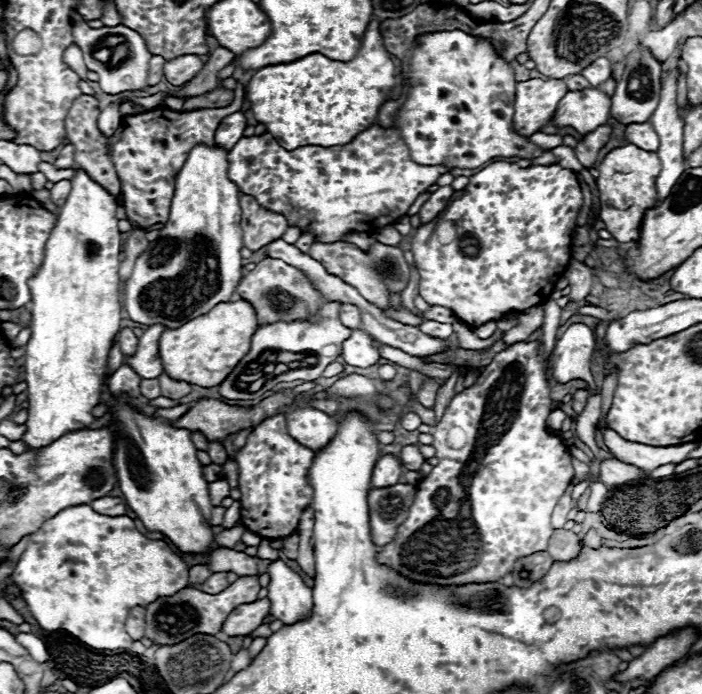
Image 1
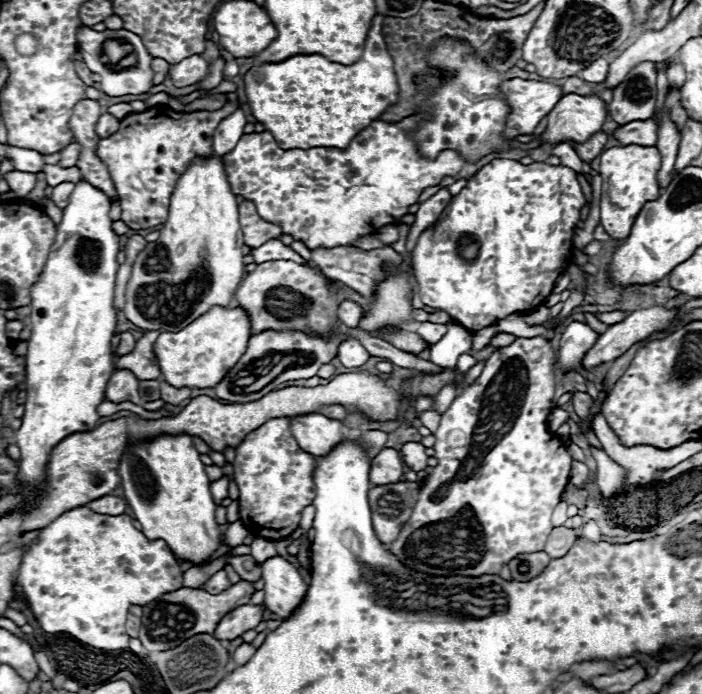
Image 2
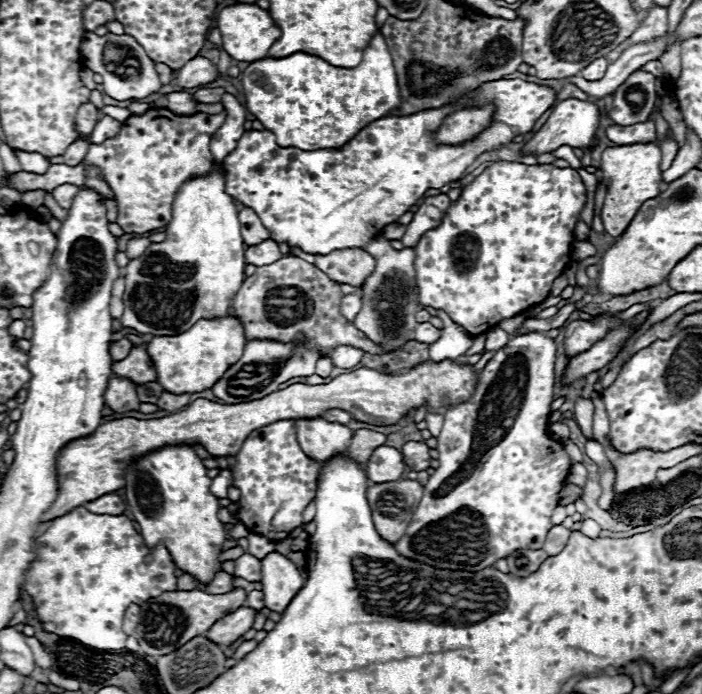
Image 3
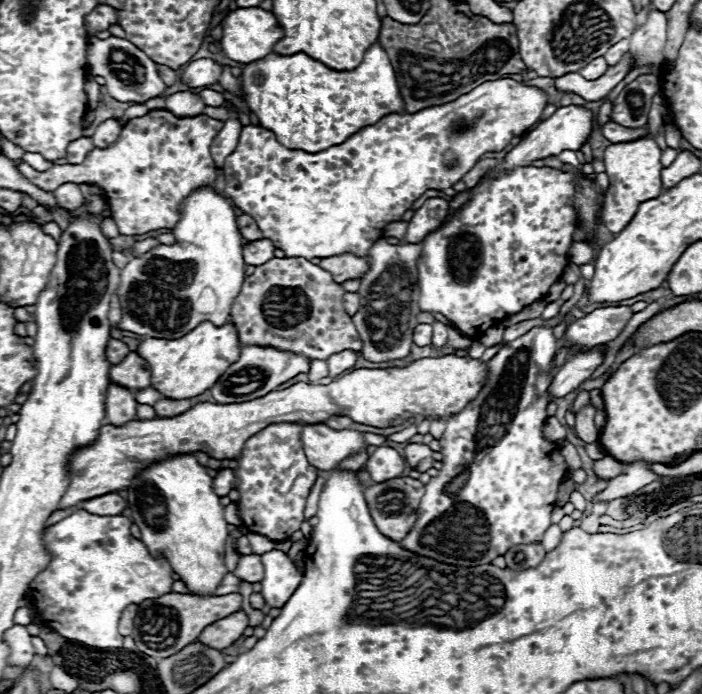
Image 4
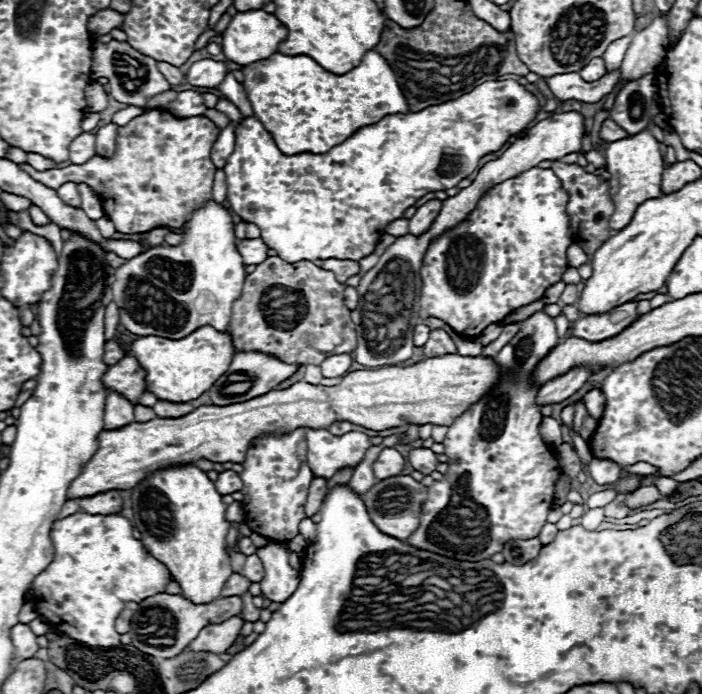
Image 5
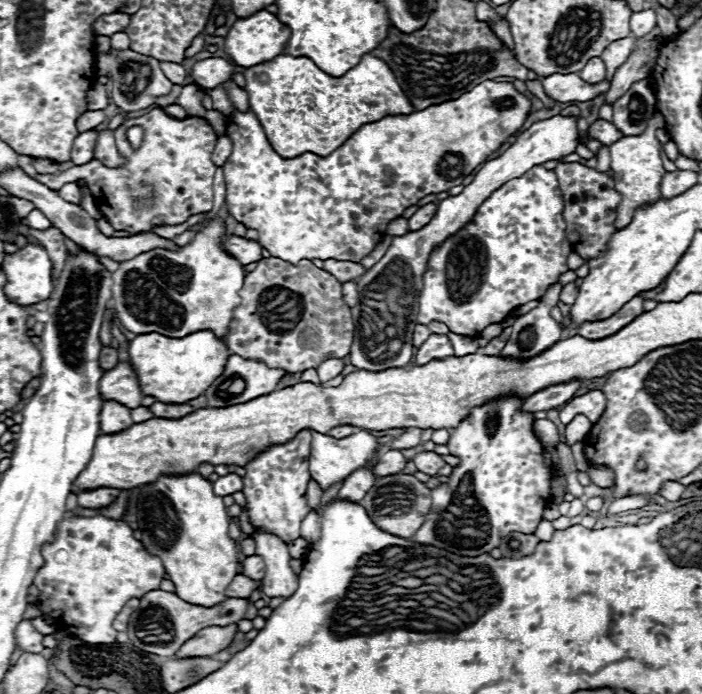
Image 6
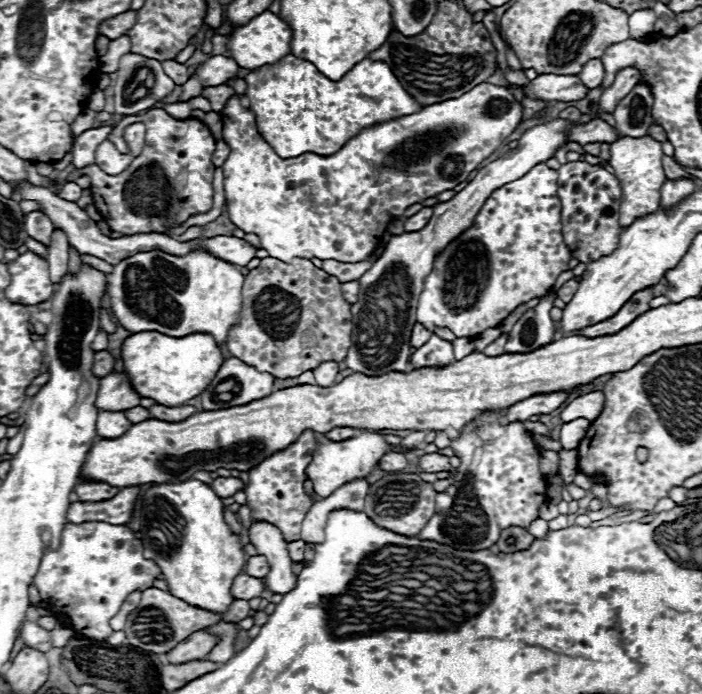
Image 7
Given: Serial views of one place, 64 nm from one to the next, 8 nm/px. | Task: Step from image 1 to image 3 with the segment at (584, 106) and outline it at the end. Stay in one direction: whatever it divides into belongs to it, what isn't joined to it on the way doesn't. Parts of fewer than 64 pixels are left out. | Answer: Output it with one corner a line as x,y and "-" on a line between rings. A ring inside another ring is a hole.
576,98
558,102
550,114
550,118
546,120
546,124
534,132
524,148
522,148
522,156
538,156
538,154
546,154
546,152
554,152
560,146
570,146
570,148
586,148
590,144
590,140
594,138
594,132
598,128
598,120
600,120
600,110
594,102
580,102

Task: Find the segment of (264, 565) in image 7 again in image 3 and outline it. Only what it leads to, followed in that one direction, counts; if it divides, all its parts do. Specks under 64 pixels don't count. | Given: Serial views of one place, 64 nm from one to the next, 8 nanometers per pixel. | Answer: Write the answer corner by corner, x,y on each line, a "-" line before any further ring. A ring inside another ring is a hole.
242,554
240,558
236,558
236,572
234,572
234,576
244,578
248,582
260,582
260,578
262,578
260,560
250,556
250,554

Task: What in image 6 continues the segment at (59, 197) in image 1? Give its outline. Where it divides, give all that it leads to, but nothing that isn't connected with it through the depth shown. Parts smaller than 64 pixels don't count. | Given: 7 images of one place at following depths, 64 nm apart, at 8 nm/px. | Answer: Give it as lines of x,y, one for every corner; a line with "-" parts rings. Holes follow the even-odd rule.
74,182
64,184
64,186
58,190
58,194
60,194
66,202
76,202
76,204
80,204
80,200
82,200
82,190
80,190
80,186
74,184

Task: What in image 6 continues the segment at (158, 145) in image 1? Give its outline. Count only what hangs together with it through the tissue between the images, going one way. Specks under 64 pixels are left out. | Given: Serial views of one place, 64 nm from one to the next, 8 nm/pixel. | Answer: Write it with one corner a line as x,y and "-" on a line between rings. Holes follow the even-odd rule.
154,108
154,110
150,110
144,116
124,120
114,130
116,146
118,146
120,154
128,158
128,164
124,164
122,168
110,170
102,162
92,160
92,162
88,162
84,166
74,166
74,168
62,172
62,174
38,174
38,182
44,182
44,186
52,186
52,190
58,190
60,186
64,186
64,182
86,180
86,186
90,188
98,210
112,224
114,230
122,230
122,232
130,232
130,234
150,232
156,226
182,224
192,214
200,214
200,212
212,210
212,176
214,176
216,166
212,164
210,156
212,156
216,138
218,138
216,132
212,130
212,126
204,118
190,116
190,118
178,120
178,118
168,116
162,108
-
136,124
140,124
144,128
144,140
142,140
142,146
138,150
132,150
132,146
126,140
126,130
130,126
136,126

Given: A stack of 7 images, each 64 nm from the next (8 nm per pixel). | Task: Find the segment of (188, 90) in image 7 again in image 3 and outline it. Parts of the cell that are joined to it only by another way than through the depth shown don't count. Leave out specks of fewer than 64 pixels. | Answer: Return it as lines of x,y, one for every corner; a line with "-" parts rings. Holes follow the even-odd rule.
172,92
166,96
168,98
168,110
172,110
174,114
180,114
180,116
190,116
190,114
196,114
196,106
198,102
192,98
192,94
188,92

